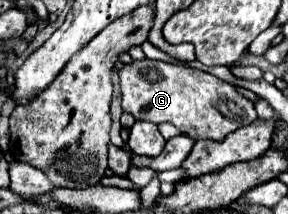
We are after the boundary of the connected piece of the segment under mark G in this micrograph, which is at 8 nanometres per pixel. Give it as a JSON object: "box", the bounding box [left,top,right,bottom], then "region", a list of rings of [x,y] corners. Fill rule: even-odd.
{"box":[118,60,258,140],"region":[[[140,60],[118,70],[122,86],[122,106],[136,120],[170,122],[192,140],[224,140],[230,132],[252,124],[258,116],[252,100],[244,98],[236,88],[212,74],[174,66],[160,60]]]}

